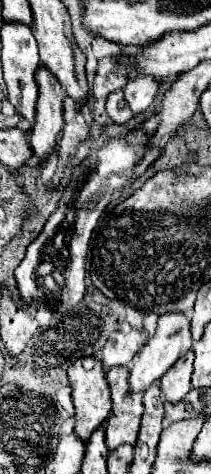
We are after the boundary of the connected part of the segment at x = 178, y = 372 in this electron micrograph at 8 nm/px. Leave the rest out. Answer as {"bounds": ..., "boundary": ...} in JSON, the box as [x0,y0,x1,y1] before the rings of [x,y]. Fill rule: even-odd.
{"bounds":[159,351,193,405],"boundary":[[[187,351],[179,359],[179,363],[175,363],[171,371],[167,371],[167,375],[163,375],[163,379],[159,381],[159,387],[169,403],[173,405],[179,403],[191,391],[191,373],[193,373],[193,351]]]}

